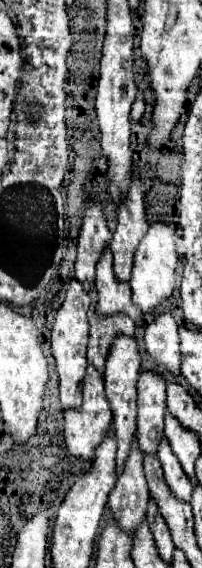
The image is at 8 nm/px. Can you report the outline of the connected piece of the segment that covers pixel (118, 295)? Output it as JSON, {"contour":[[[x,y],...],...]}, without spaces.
{"contour":[[[104,246],[104,254],[96,264],[96,290],[98,290],[98,312],[100,314],[124,312],[132,316],[136,322],[140,320],[142,312],[132,302],[130,284],[124,280],[118,280],[114,274],[112,252],[108,246]]]}

